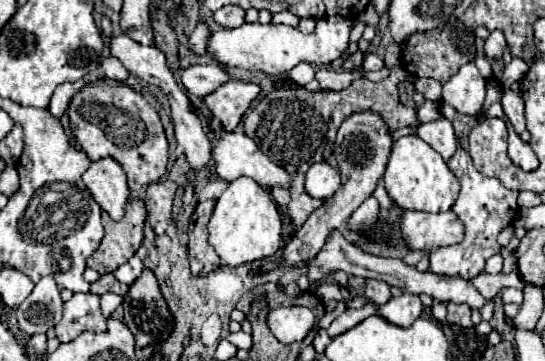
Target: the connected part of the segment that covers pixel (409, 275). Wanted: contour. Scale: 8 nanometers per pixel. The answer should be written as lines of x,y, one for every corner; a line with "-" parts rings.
333,231
331,237
327,239
325,247
317,253
317,257
307,263
307,271
309,271
307,277
313,281
311,293
317,289
317,283
319,283
323,277
327,277
329,273
335,273
335,271
339,271
339,269
343,269
347,275
357,275
357,277
365,277
365,279
381,279
381,281
385,281
387,285
401,287
403,291
413,293
413,295
427,293
427,295
431,295
435,301
443,301
443,303
465,303
465,305
469,305
471,309
483,309
483,305
487,303
487,299
475,289
475,285
473,285
471,281
467,281
467,279
461,279
459,275
455,275
455,277
451,277
451,279
445,279
443,275
435,275
435,273
431,273
431,271
419,273
415,267
405,265
401,259
383,259
383,257
367,255
367,253
363,253
361,249
357,249
355,245
351,245
349,241
345,241
339,231

